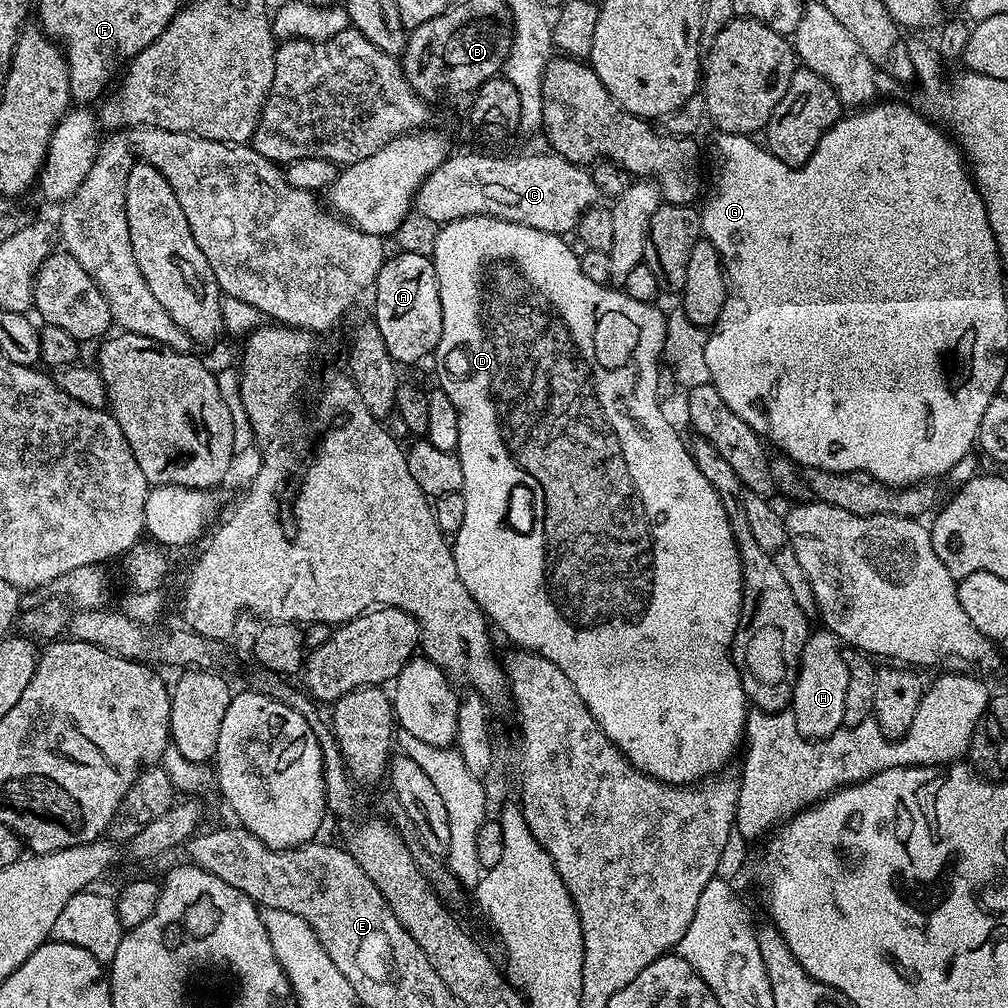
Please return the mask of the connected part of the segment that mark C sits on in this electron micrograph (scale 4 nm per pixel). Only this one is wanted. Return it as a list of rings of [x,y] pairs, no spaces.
[[[480,152],[449,155],[417,190],[415,211],[441,226],[471,216],[493,216],[567,237],[575,233],[584,211],[597,203],[597,188],[587,167],[571,164],[555,154],[547,155],[483,156]]]

